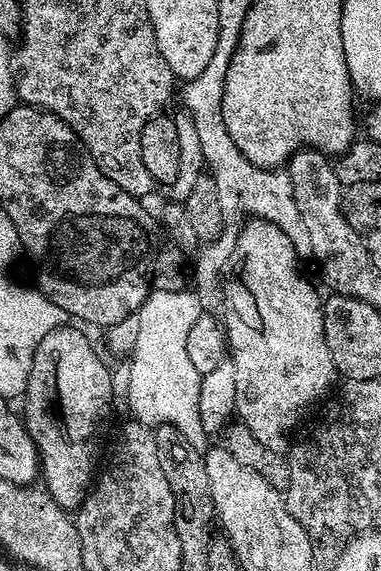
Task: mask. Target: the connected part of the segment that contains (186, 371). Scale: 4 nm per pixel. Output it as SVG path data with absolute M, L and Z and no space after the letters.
M191 289L181 291L150 290L145 303L135 315L136 335L129 354L129 379L127 381L127 403L133 411L132 416L143 425L171 425L177 427L181 435L195 447L204 450L209 435L204 431L200 419L200 383L202 374L190 362L185 348L188 333L193 324L203 316L205 307L200 303L199 294Z

